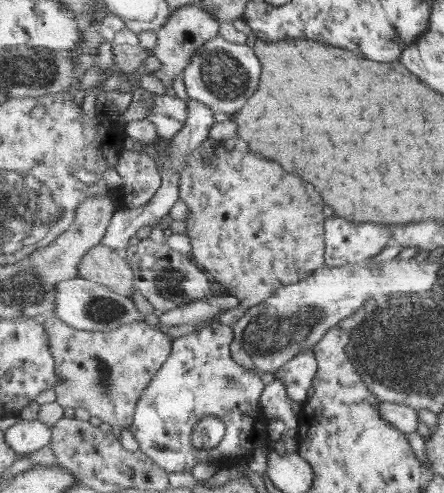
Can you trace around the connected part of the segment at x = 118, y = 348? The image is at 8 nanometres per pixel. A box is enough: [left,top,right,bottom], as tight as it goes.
[43,315,174,431]

